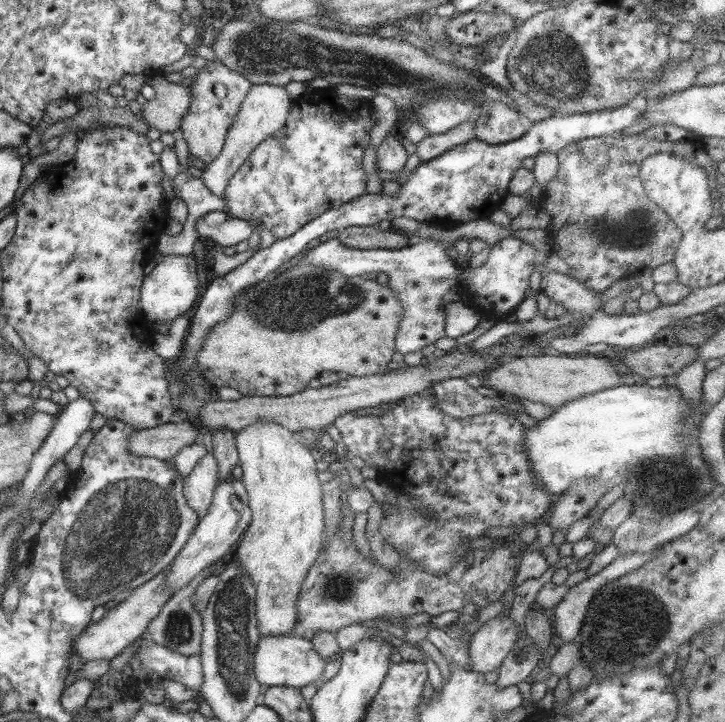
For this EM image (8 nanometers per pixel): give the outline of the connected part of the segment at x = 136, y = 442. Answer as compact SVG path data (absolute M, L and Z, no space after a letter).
M172 419L153 428L129 433L127 452L164 461L175 456L183 446L198 442L199 437L197 428L187 420Z

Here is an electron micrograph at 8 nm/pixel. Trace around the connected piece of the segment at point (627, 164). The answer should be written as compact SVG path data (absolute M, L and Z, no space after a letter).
M641 134L628 136L603 136L599 138L585 138L564 146L556 152L559 163L555 176L545 184L542 193L542 211L544 218L551 219L549 225L543 229L553 243L559 247L555 252L569 267L571 278L576 279L583 287L601 293L609 288L617 279L635 274L644 268L672 263L682 235L663 210L660 210L644 195L639 168L641 161L651 154L659 152L672 153L683 159L693 159L697 148L692 140L658 141L655 138L645 138Z

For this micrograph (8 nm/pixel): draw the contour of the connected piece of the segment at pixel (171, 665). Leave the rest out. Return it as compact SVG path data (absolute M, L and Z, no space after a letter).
M143 636L134 656L141 668L155 672L163 679L181 683L187 689L198 691L203 676L199 654L183 656Z

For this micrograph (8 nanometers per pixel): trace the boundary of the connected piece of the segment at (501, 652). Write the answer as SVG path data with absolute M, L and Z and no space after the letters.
M510 614L497 615L487 620L469 640L469 664L471 671L482 674L498 670L505 655L517 640L516 625Z

